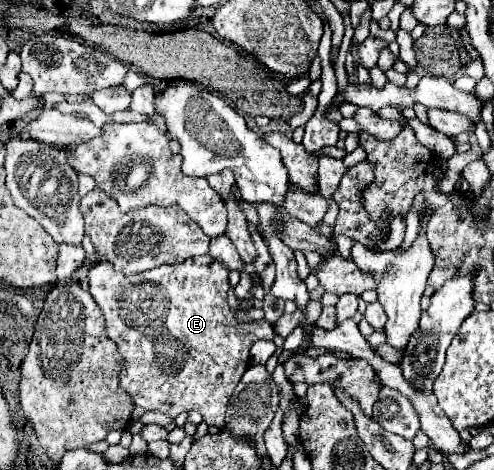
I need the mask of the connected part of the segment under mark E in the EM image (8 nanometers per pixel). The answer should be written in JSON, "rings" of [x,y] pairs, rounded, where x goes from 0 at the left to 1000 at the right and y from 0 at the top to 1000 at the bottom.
{"rings":[[[407,543],[407,547],[387,547],[383,555],[370,555],[366,564],[326,564],[318,572],[306,572],[306,577],[294,577],[294,581],[277,581],[273,589],[245,589],[245,581],[229,581],[229,564],[221,564],[217,555],[204,555],[196,564],[188,564],[180,572],[180,623],[188,628],[196,653],[204,657],[209,674],[213,674],[213,687],[217,687],[217,717],[225,726],[233,726],[237,734],[237,747],[245,755],[245,785],[241,785],[241,819],[245,828],[253,828],[253,836],[265,845],[265,853],[281,866],[289,866],[294,874],[326,874],[326,879],[338,879],[342,887],[358,887],[362,879],[370,874],[403,874],[415,891],[419,904],[435,904],[443,913],[455,909],[455,870],[460,870],[460,857],[468,849],[468,836],[472,828],[480,823],[488,798],[496,794],[496,785],[504,781],[504,738],[524,726],[524,721],[545,721],[545,717],[557,717],[553,700],[549,700],[549,687],[536,683],[536,679],[524,679],[524,683],[504,683],[504,687],[492,687],[476,674],[476,666],[464,657],[460,649],[460,628],[464,628],[464,572],[455,560],[431,551],[427,543]]]}

